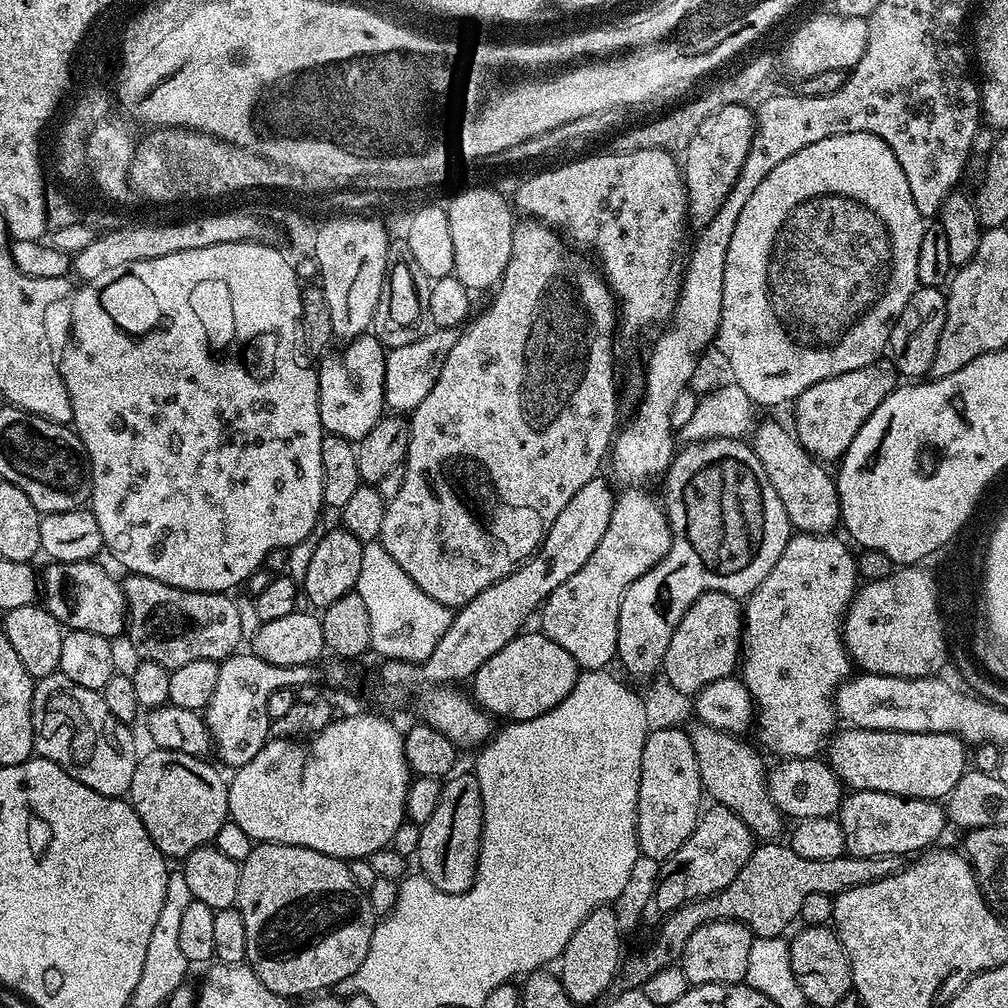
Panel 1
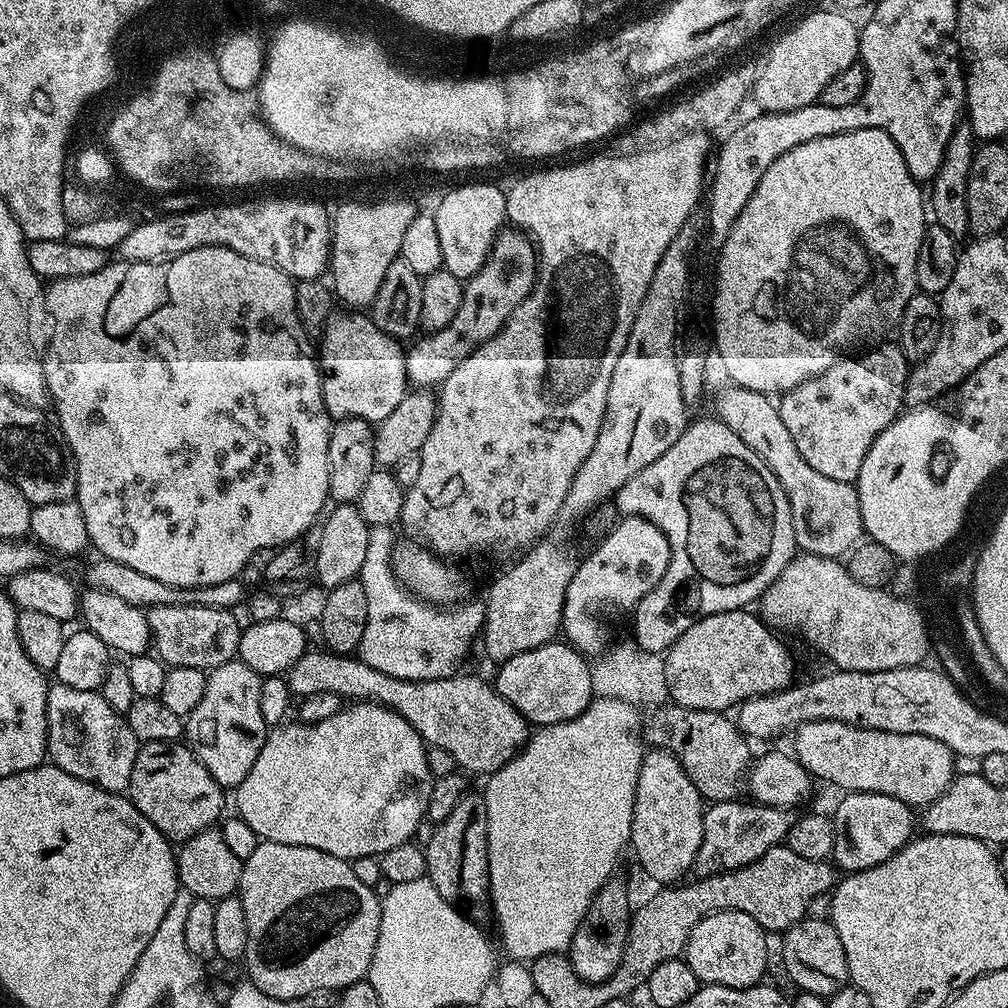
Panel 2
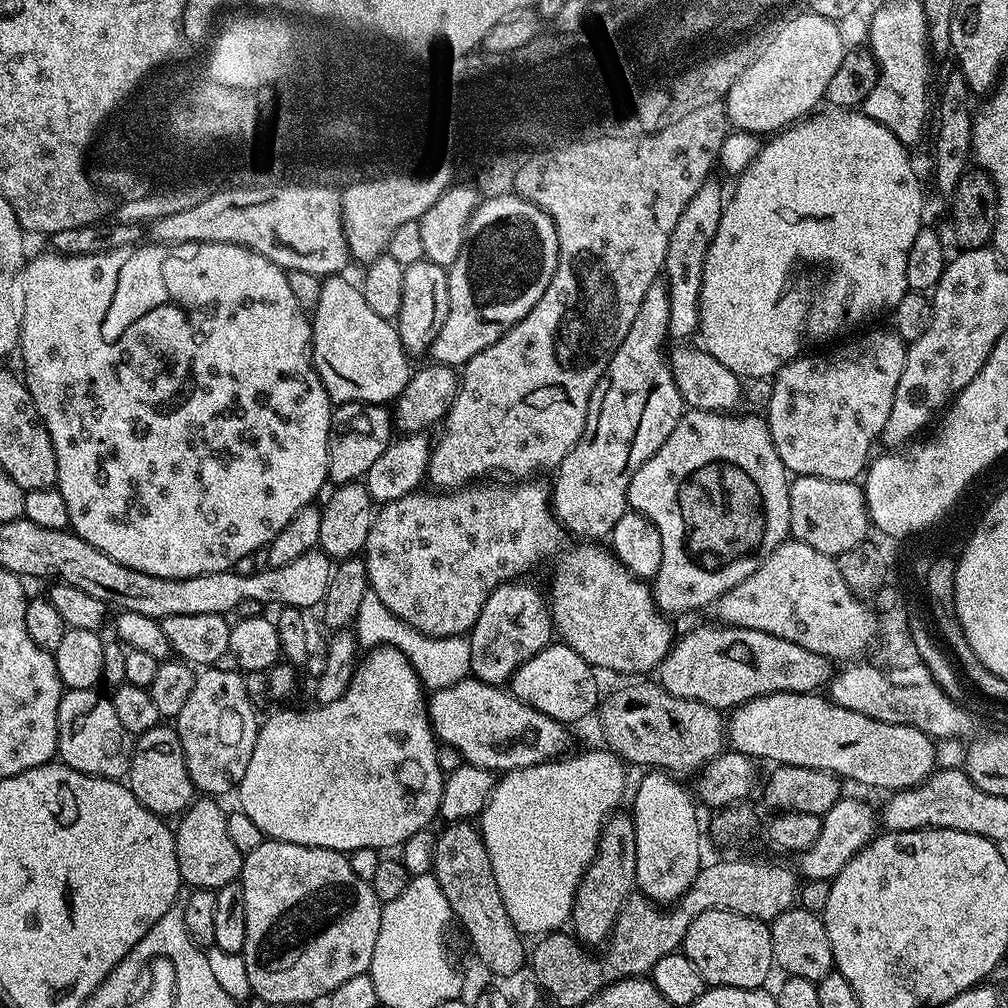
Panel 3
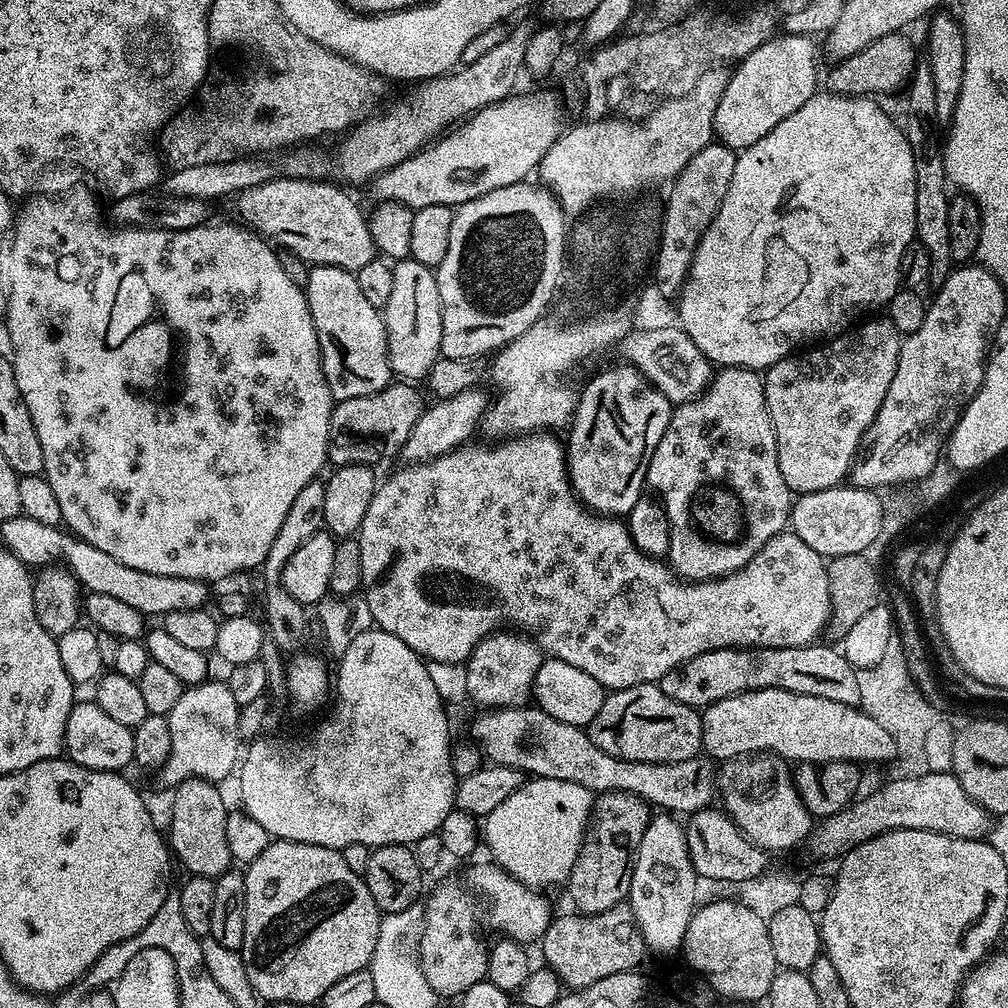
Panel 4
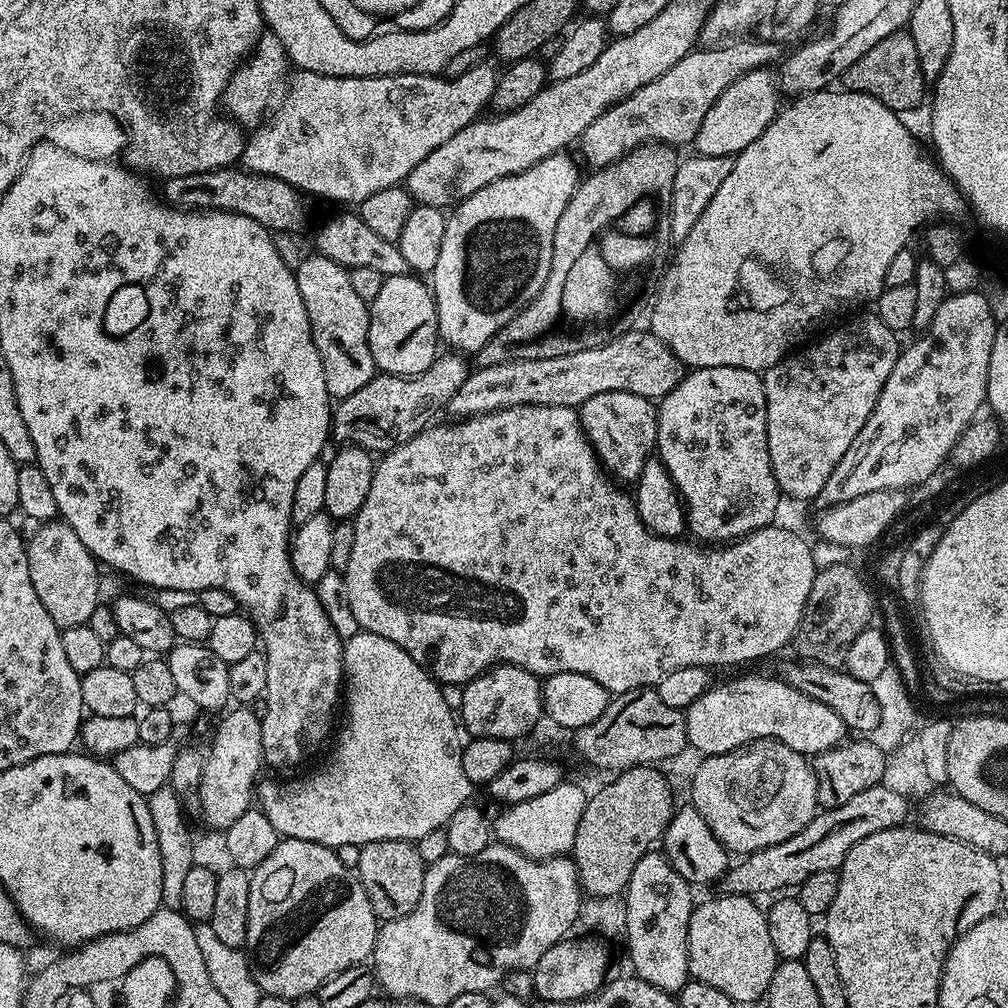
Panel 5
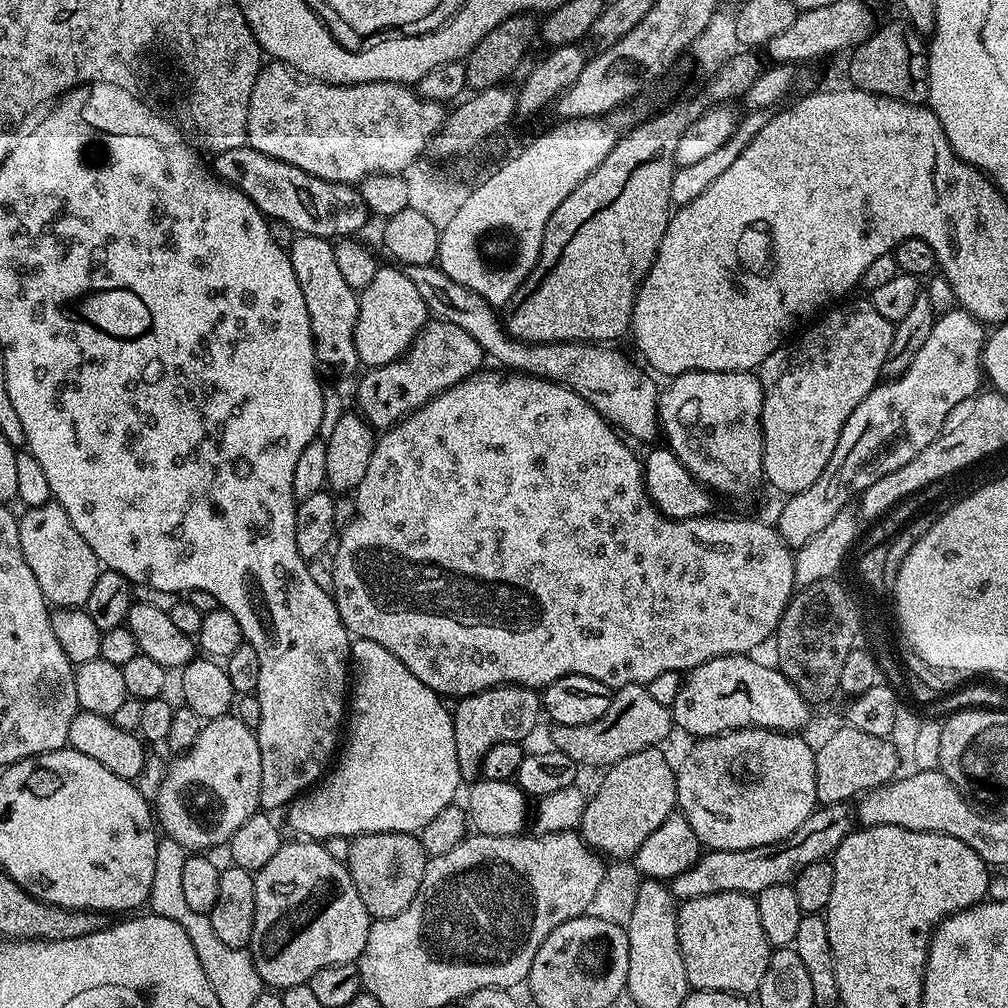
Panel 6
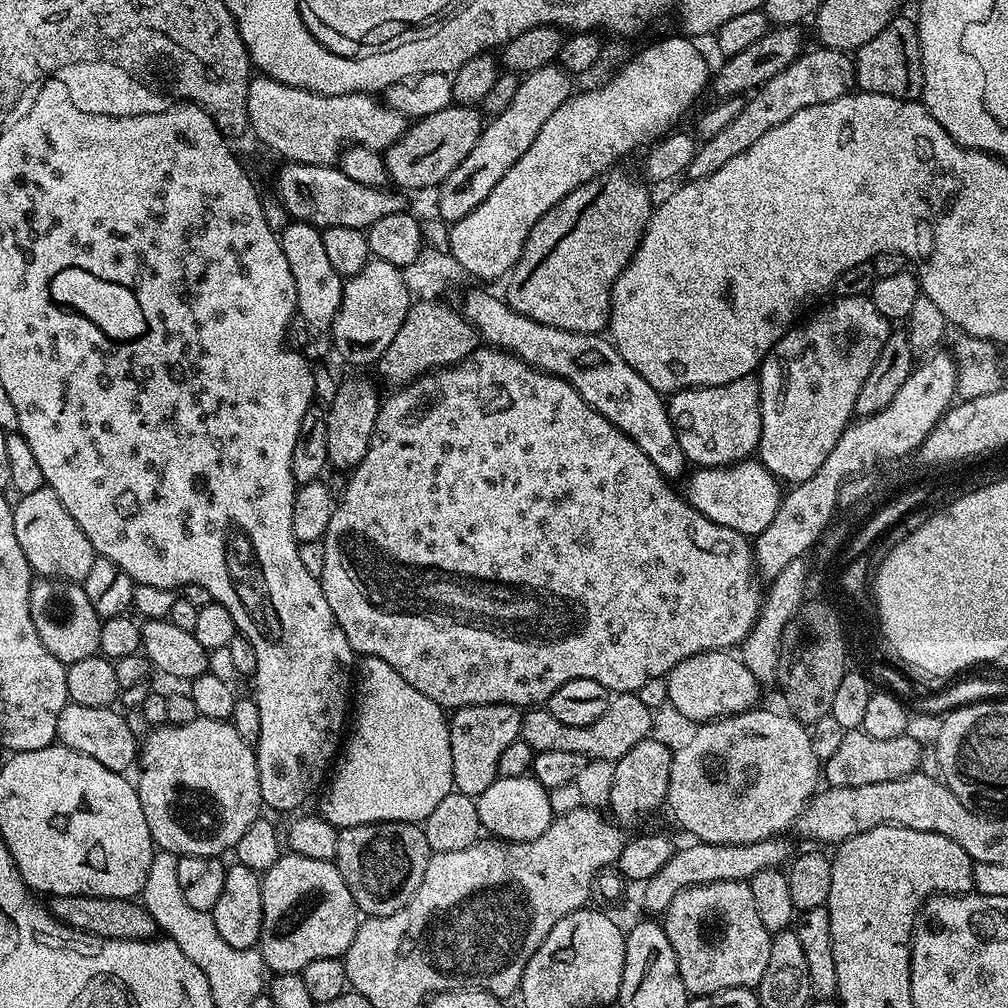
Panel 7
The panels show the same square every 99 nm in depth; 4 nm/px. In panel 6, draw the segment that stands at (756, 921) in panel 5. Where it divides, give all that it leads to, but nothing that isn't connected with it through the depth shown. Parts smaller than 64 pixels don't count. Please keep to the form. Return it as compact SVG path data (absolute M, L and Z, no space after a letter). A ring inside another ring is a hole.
M723 892L686 900L679 905L676 921L686 978L693 989L759 993L762 974L766 974L770 945L766 930L762 930L762 918L758 918L755 895Z

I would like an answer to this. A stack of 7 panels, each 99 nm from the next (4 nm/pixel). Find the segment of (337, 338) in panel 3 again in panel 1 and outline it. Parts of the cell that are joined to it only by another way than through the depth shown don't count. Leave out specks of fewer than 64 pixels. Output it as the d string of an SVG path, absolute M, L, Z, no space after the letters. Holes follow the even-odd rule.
M372 334L356 337L355 340L343 345L341 356L325 355L319 361L320 377L320 421L325 433L340 436L344 440L359 442L363 436L370 434L374 426L385 415L384 379L386 366L383 348Z

